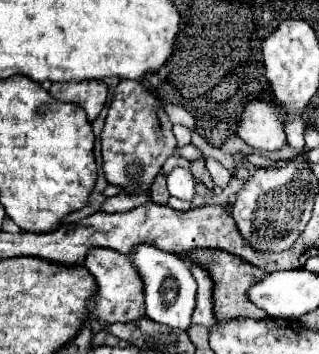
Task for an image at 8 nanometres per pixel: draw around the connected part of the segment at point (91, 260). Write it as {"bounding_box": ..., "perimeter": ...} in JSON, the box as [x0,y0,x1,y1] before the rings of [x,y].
{"bounding_box":[84,248,144,332],"perimeter":[[[92,248],[84,262],[86,270],[96,280],[96,292],[88,302],[90,310],[90,326],[94,332],[102,330],[102,326],[110,326],[114,322],[132,322],[138,318],[144,318],[144,290],[142,280],[138,278],[138,270],[134,270],[134,264],[128,256],[106,250],[106,248]]]}

